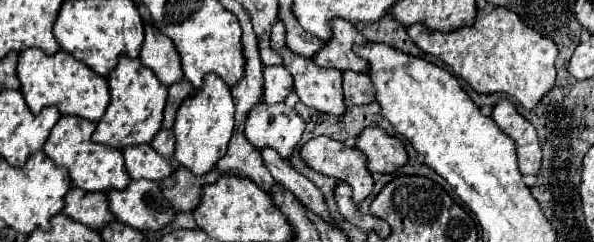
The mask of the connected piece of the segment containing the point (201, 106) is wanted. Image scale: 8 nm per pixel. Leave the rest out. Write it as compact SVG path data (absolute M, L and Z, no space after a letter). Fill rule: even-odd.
M207 75L207 79L203 79L203 87L195 91L195 95L187 97L177 111L173 131L177 139L175 159L179 165L187 167L195 175L205 175L227 151L233 133L233 113L233 97L227 83L223 83L219 75Z

